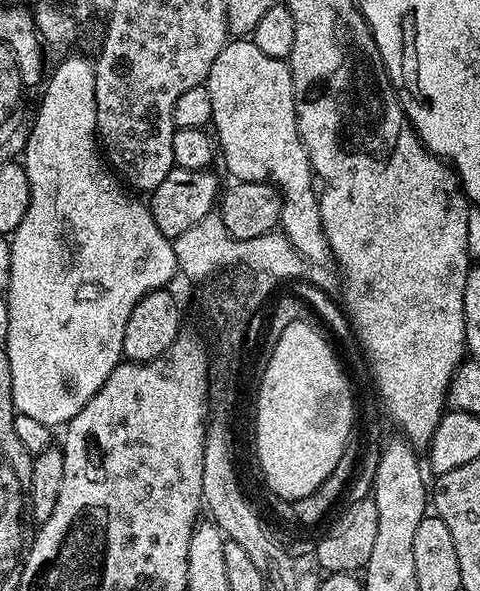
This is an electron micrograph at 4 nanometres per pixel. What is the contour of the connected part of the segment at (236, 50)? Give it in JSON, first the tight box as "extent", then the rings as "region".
{"extent":[203,39,330,266],"region":[[[233,39],[215,55],[215,63],[211,63],[203,84],[210,93],[215,145],[230,175],[237,181],[263,181],[276,187],[283,198],[280,232],[310,266],[330,264],[329,244],[321,223],[321,202],[318,190],[313,190],[313,164],[299,135],[288,64],[282,58],[263,55],[252,39]]]}

